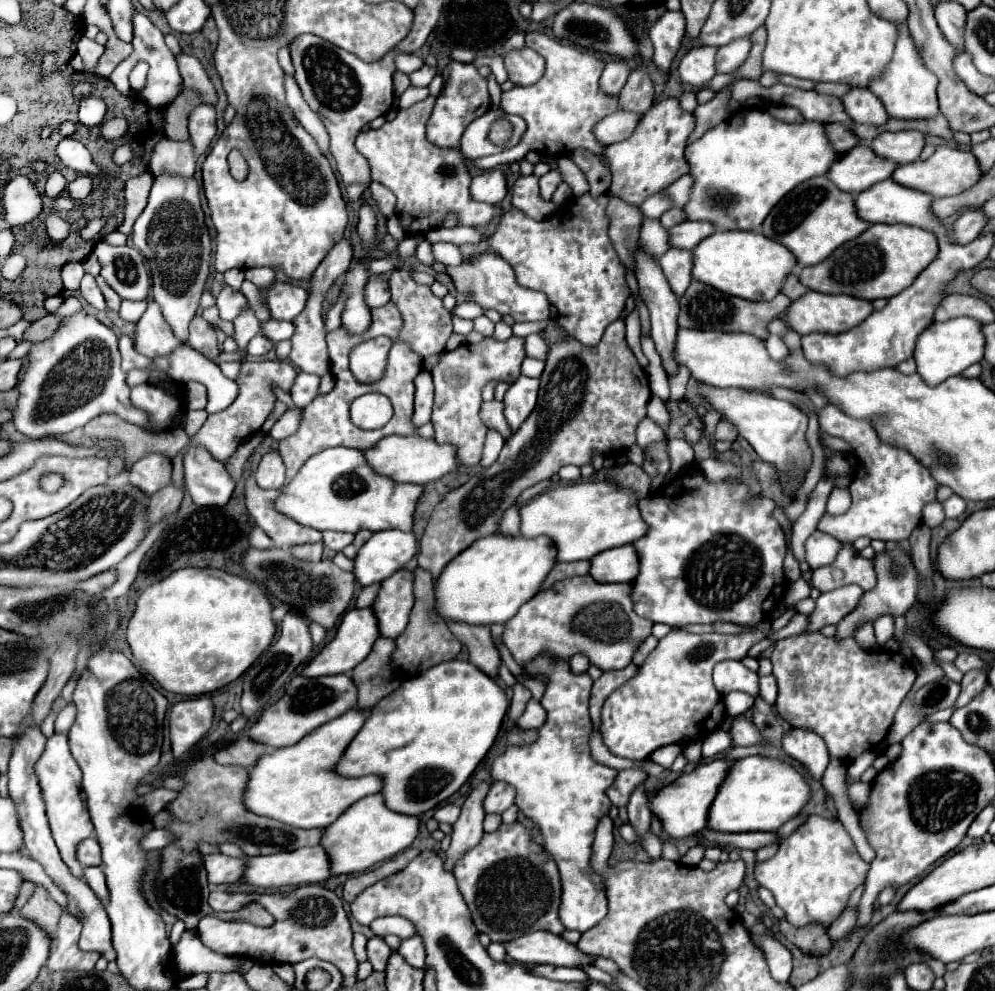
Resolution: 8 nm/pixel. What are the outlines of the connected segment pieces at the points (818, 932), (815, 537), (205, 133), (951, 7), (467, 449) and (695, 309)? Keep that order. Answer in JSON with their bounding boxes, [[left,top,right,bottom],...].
[[778,919,832,957],[805,530,841,569],[188,105,216,157],[934,1,968,51],[432,337,526,467],[678,281,792,339]]

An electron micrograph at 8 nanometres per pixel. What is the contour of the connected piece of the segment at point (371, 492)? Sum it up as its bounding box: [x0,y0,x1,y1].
[276,447,422,531]

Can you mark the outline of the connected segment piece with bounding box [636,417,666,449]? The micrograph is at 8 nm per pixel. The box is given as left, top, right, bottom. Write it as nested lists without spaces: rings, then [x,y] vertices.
[[[646,417],[646,419],[642,419],[642,423],[640,423],[640,427],[636,429],[636,435],[638,435],[638,445],[644,449],[646,445],[650,445],[650,443],[654,443],[654,441],[662,441],[662,439],[666,439],[666,435],[664,435],[664,431],[658,427],[658,423],[656,421],[652,421],[650,417]]]

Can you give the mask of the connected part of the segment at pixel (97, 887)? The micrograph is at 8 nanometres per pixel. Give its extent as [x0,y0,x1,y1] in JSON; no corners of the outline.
[84,867,108,903]

